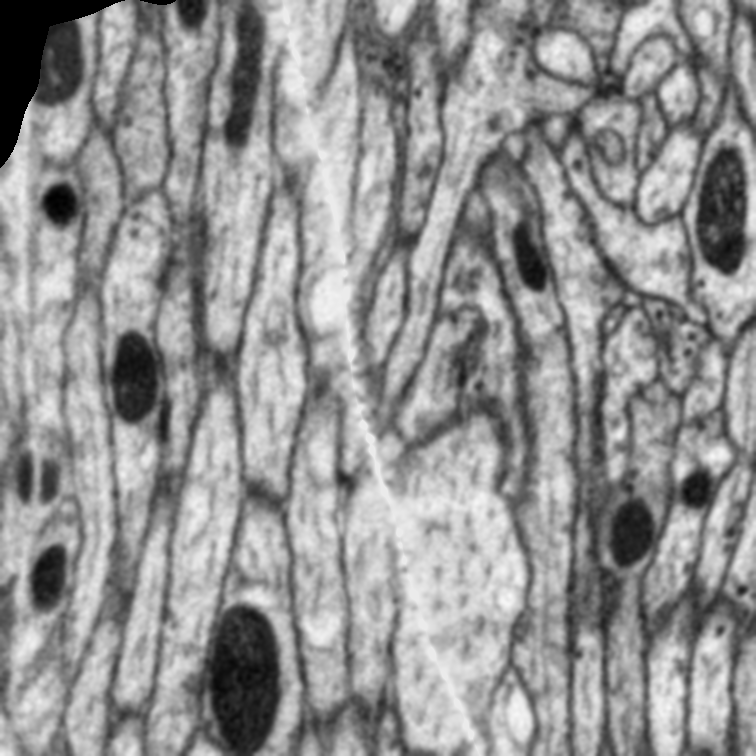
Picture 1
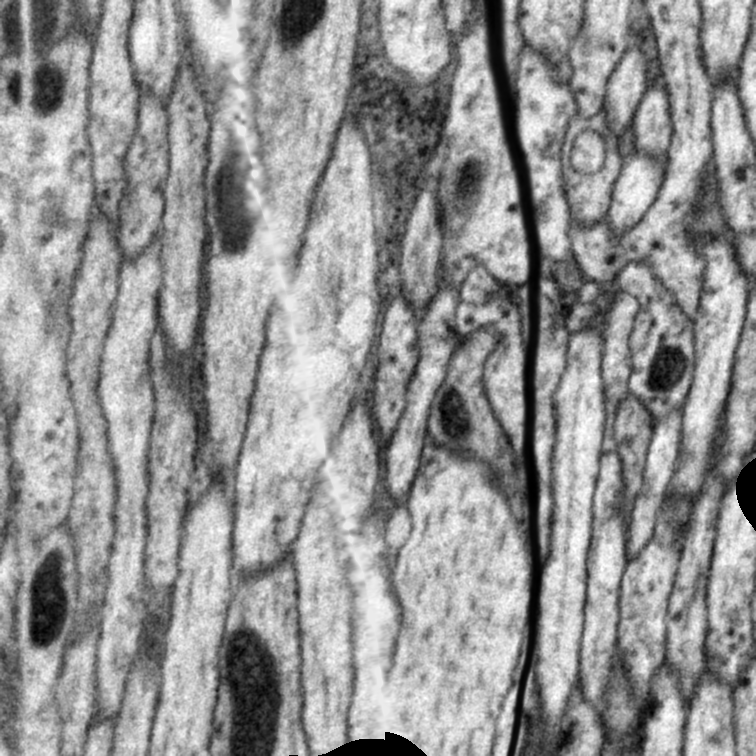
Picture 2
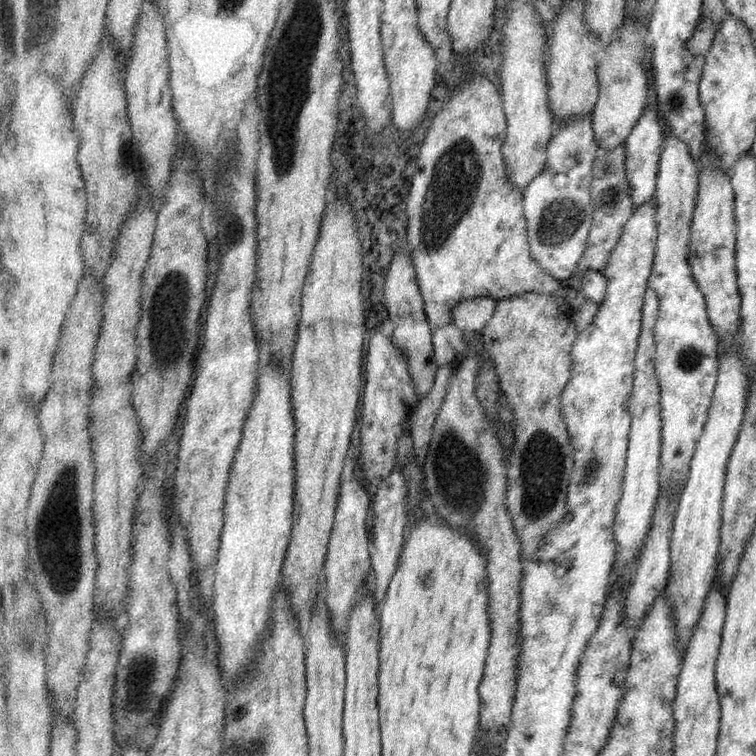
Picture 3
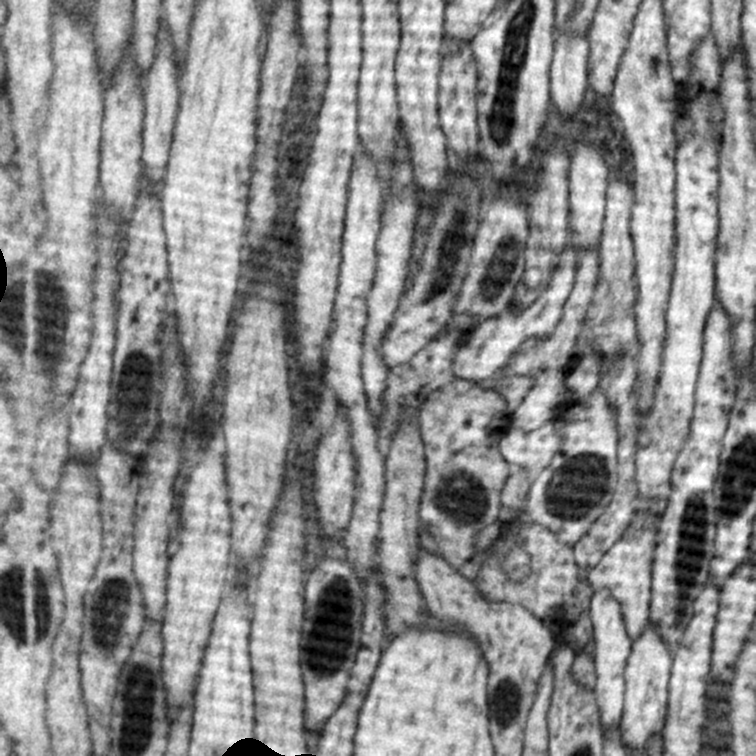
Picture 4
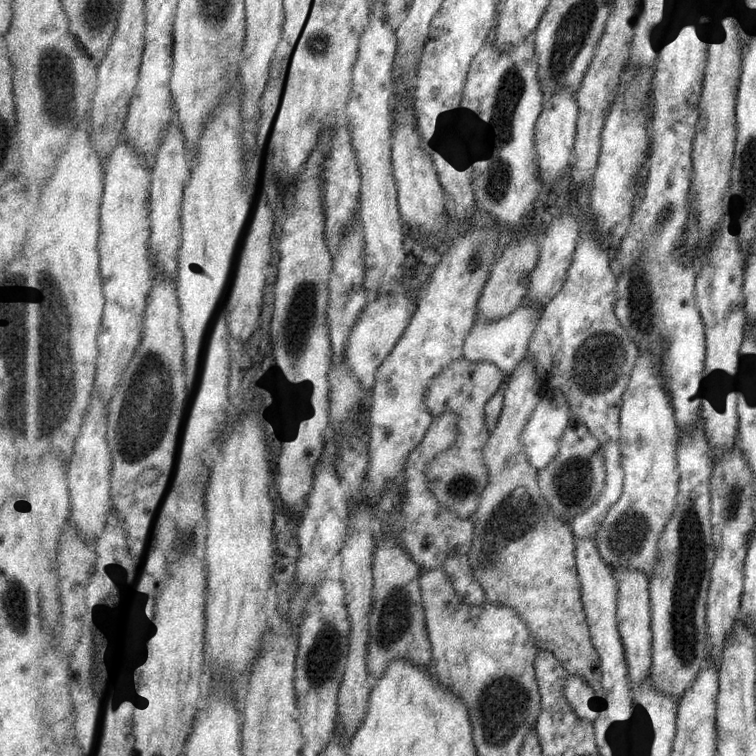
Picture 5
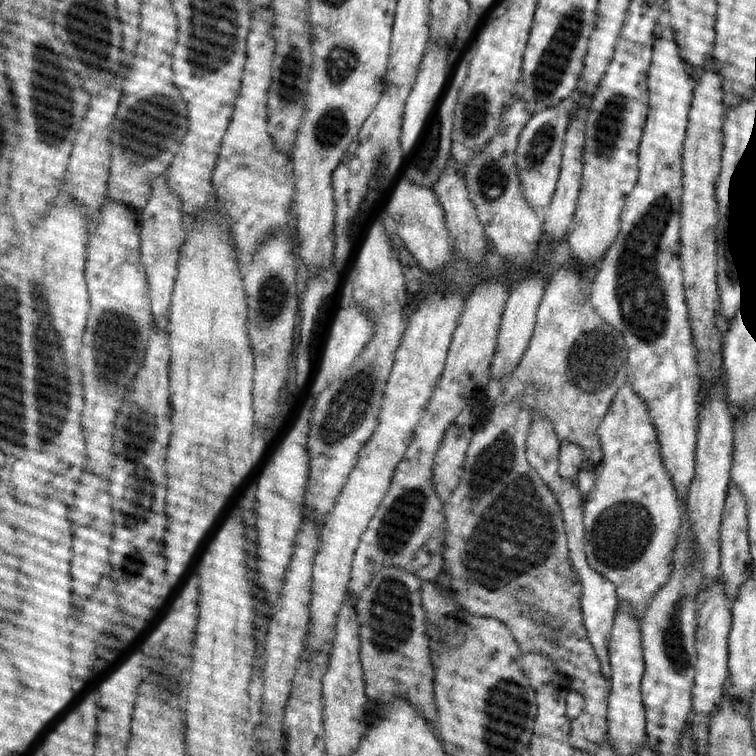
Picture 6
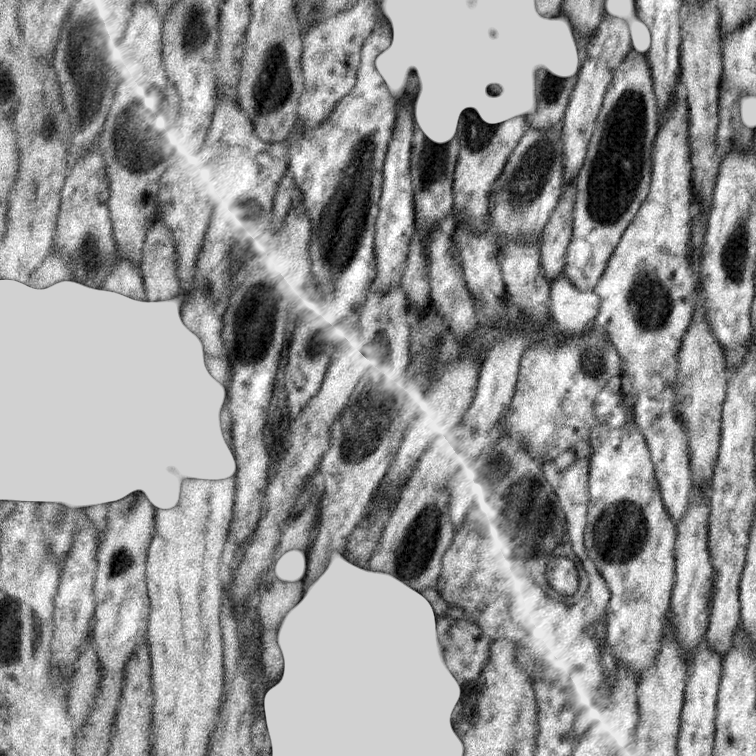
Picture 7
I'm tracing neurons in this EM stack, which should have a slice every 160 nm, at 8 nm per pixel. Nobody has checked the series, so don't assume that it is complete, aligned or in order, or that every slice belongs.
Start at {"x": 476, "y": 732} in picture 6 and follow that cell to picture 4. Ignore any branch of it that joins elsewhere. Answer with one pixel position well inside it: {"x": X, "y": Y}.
{"x": 518, "y": 646}

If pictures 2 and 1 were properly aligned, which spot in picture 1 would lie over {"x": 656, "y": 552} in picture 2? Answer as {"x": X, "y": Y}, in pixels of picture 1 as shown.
{"x": 668, "y": 570}

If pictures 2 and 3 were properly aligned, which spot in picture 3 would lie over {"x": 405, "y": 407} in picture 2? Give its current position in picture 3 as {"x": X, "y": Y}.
{"x": 402, "y": 420}

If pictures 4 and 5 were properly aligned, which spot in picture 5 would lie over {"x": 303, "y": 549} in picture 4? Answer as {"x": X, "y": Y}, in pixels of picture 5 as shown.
{"x": 301, "y": 553}

